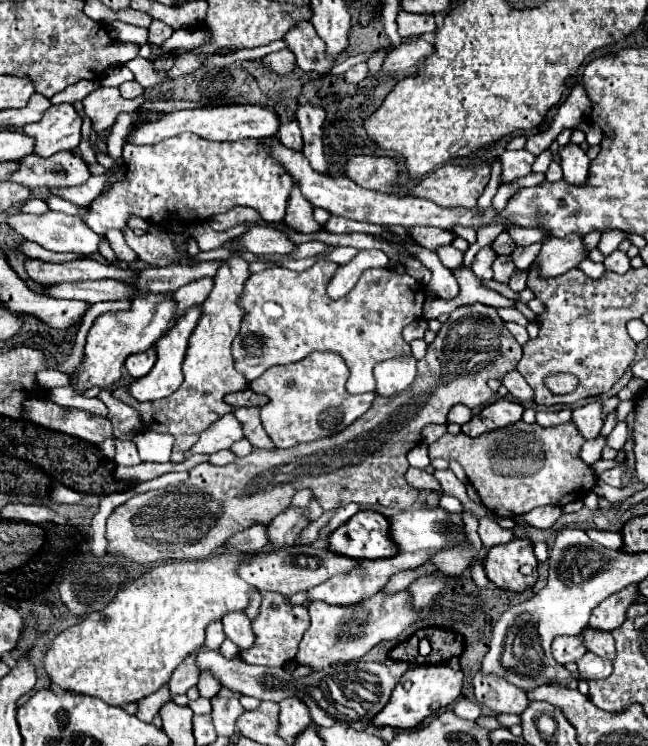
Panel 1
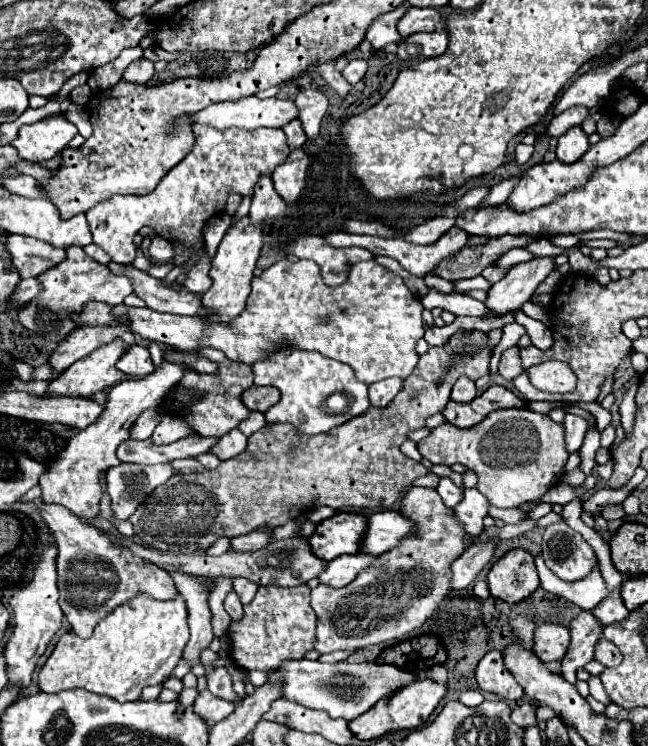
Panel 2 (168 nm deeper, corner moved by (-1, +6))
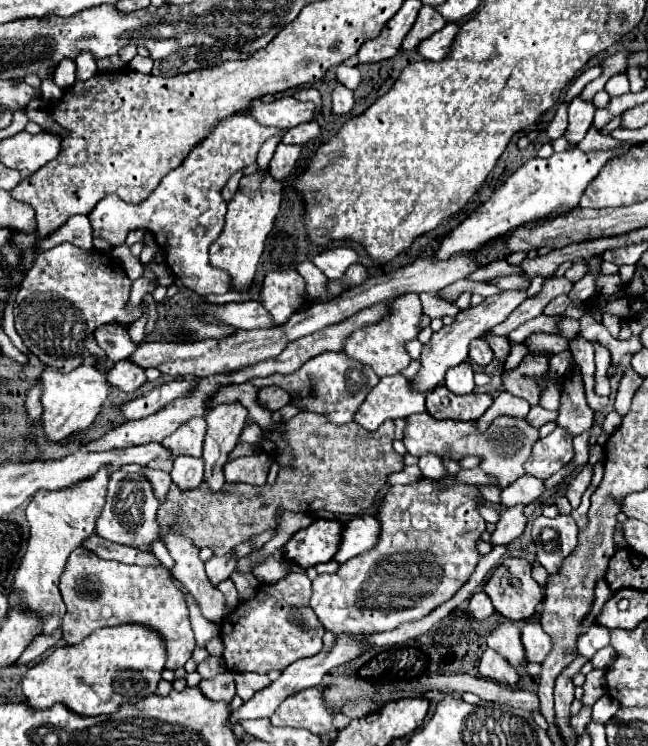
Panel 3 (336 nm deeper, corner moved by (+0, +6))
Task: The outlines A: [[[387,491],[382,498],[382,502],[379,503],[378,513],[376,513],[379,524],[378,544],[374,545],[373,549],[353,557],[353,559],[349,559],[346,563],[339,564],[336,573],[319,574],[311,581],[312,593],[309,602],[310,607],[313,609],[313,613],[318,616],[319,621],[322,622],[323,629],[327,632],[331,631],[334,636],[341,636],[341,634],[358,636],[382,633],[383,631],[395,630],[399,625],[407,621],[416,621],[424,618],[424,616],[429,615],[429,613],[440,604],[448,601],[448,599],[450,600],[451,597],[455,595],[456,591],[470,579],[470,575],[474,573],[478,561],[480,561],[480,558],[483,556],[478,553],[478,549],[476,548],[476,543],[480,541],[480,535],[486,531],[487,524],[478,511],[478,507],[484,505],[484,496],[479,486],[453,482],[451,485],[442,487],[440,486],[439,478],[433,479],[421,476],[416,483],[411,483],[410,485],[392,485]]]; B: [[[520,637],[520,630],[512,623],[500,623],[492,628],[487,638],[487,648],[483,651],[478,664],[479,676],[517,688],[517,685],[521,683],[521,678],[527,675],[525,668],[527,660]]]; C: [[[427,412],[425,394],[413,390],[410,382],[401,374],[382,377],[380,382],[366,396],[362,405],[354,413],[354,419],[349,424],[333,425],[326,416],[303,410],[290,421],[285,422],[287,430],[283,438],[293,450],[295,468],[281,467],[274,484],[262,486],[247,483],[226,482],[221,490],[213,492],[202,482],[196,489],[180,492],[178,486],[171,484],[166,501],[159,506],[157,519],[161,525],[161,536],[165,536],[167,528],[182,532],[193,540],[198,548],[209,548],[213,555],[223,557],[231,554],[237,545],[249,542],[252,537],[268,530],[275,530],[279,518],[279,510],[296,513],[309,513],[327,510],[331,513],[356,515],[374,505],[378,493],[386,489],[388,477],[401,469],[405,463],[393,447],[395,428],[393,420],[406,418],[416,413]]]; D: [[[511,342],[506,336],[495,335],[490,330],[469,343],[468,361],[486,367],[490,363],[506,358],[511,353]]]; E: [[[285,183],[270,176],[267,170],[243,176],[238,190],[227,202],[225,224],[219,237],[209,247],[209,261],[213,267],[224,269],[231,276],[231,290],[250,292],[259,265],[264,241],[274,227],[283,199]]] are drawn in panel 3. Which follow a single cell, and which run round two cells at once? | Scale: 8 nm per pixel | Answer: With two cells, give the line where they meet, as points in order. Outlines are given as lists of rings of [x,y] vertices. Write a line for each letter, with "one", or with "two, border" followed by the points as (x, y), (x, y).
A: one
B: two, border (487, 648), (491, 648), (501, 654), (512, 665), (520, 678)
C: two, border (352, 420), (367, 430), (374, 430), (387, 419), (392, 420)
D: two, border (480, 336), (490, 347), (496, 361)
E: one

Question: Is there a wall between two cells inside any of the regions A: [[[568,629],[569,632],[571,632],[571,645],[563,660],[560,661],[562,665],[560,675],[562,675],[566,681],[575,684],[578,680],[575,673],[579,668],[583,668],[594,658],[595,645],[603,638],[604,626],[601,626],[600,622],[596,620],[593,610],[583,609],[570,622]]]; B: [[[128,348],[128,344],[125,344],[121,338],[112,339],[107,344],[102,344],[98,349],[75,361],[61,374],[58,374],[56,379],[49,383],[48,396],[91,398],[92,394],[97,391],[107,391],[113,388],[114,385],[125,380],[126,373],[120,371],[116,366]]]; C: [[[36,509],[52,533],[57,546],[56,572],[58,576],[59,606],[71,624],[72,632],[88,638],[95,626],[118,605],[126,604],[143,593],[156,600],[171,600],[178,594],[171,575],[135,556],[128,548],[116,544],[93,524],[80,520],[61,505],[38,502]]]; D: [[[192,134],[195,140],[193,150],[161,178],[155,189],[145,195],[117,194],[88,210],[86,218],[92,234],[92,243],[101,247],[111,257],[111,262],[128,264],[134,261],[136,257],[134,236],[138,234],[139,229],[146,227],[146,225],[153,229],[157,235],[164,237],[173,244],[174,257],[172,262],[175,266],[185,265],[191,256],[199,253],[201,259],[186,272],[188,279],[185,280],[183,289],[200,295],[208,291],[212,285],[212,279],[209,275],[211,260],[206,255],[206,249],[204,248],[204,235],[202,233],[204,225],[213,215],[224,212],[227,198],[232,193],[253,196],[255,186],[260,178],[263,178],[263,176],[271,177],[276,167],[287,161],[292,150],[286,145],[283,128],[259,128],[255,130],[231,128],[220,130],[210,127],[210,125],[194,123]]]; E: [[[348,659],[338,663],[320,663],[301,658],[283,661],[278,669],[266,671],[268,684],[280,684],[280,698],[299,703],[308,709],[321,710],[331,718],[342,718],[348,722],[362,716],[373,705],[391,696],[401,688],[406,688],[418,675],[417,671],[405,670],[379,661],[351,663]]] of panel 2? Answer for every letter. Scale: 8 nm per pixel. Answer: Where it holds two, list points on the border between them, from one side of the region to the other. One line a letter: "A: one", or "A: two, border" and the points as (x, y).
A: one
B: one
C: one
D: one
E: one

